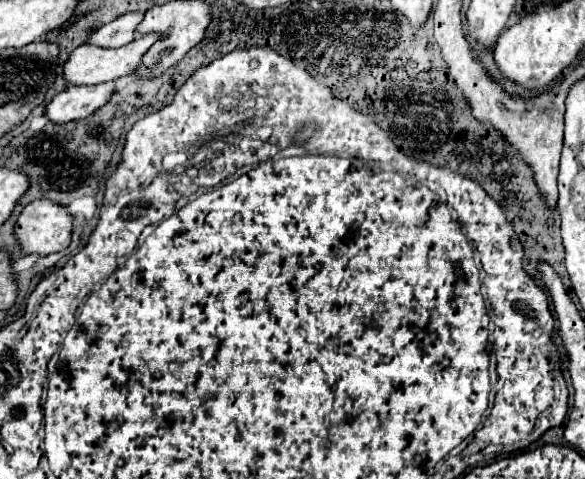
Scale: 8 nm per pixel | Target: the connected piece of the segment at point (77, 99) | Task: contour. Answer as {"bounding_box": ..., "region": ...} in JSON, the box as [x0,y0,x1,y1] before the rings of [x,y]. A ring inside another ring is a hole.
{"bounding_box":[44,82,114,124],"region":[[[114,82],[94,86],[68,86],[56,94],[44,108],[44,114],[52,124],[66,124],[72,120],[84,120],[94,110],[104,106],[114,92]]]}

